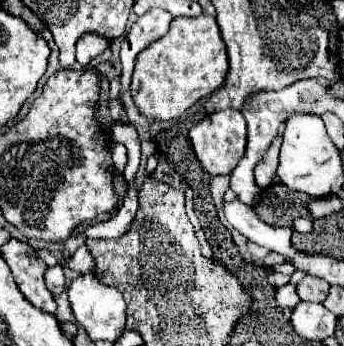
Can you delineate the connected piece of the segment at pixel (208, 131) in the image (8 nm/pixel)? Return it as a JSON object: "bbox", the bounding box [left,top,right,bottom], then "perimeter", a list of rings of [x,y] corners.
{"bbox":[189,110,247,176],"perimeter":[[[221,110],[215,114],[205,116],[199,124],[195,124],[189,132],[193,150],[203,166],[203,170],[211,176],[215,174],[231,174],[237,166],[237,162],[241,160],[243,152],[245,152],[245,144],[247,144],[247,124],[245,118],[239,110]]]}

